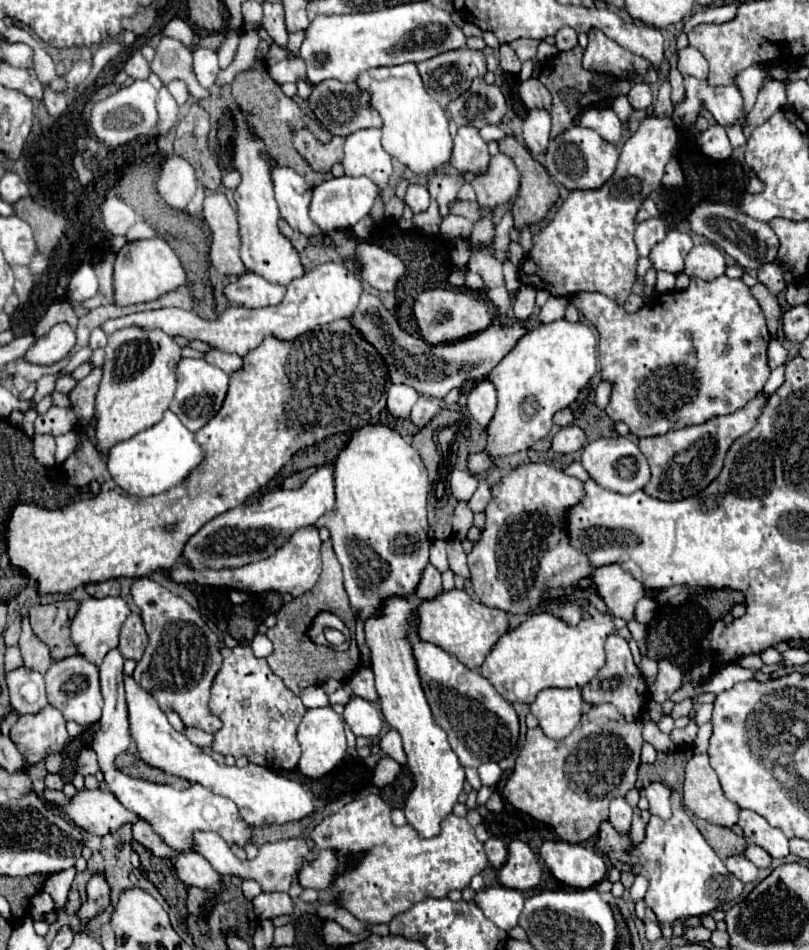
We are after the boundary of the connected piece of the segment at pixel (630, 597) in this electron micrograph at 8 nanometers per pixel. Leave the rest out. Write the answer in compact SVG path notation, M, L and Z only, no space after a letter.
M601 566L595 568L591 580L595 582L599 594L603 596L607 608L613 616L623 620L633 618L633 606L643 596L643 584L635 578L629 578L621 566Z

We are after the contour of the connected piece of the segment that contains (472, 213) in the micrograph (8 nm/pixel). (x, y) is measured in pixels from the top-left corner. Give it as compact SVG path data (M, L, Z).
M457 200L451 206L451 214L459 214L459 216L465 216L467 220L471 220L471 222L477 222L481 218L483 210L481 210L481 206L477 202L461 202L461 200Z

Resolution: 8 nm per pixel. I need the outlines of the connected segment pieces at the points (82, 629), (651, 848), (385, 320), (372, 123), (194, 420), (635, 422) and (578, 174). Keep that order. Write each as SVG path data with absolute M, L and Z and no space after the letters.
M105 596L105 598L87 598L81 602L81 608L77 612L77 618L73 620L73 642L81 646L81 654L89 658L93 664L101 664L101 658L117 646L119 630L127 616L131 614L127 602L121 596Z
M673 792L673 816L669 820L651 816L645 826L643 842L637 844L633 850L629 836L617 832L607 820L599 826L599 838L595 846L609 856L611 864L619 872L641 874L649 880L649 888L643 900L655 912L661 924L669 924L673 920L683 920L689 916L705 916L735 900L735 896L739 896L739 890L743 890L743 886L735 882L721 858L713 852L697 826L691 822L679 792Z
M361 294L361 302L357 310L351 316L353 328L359 330L359 334L381 354L389 378L393 384L407 384L413 386L423 396L433 398L445 398L449 390L461 388L465 380L483 380L487 374L505 358L505 354L517 344L517 340L527 332L523 324L511 324L511 326L497 326L491 324L487 330L473 334L465 340L453 342L453 344L441 344L431 346L421 338L415 338L401 330L397 318L383 306L383 302L371 294Z
M323 80L313 84L313 92L309 96L309 108L317 116L317 120L335 136L349 136L353 130L361 128L381 128L381 116L371 106L371 96L367 90L361 90L357 84L343 84L337 80Z
M181 358L175 374L177 374L177 392L169 408L181 418L181 422L185 422L185 426L189 426L189 430L197 432L219 412L227 396L229 376L221 368L211 366L205 360L195 360L195 358Z
M719 276L711 282L705 282L701 278L691 278L691 284L687 290L683 292L667 292L667 294L659 294L653 300L649 300L639 312L629 314L623 310L623 306L615 304L613 300L605 298L603 294L597 292L581 292L571 296L573 304L577 306L577 310L581 310L581 314L599 330L599 364L601 364L601 378L607 380L611 384L611 398L609 404L605 408L607 416L613 422L625 422L631 432L639 438L643 436L659 436L665 434L671 428L681 428L681 426L693 426L693 424L701 424L707 422L713 416L721 416L721 414L733 414L735 410L739 410L741 406L745 406L749 402L749 398L753 398L753 394L761 392L771 368L767 364L767 344L769 344L769 332L765 326L765 316L761 312L761 308L757 306L757 300L749 294L749 286L745 286L741 280L731 280L727 276Z
M571 126L549 142L545 168L551 174L551 178L563 184L567 190L577 190L577 188L589 190L605 184L611 178L617 166L617 160L619 160L617 148L605 142L595 130L589 130L583 126Z

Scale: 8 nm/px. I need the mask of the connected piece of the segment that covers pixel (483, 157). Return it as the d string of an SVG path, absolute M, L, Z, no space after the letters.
M461 126L455 134L455 148L451 156L451 164L461 172L475 172L483 174L489 166L489 152L487 142L479 136L475 126Z

